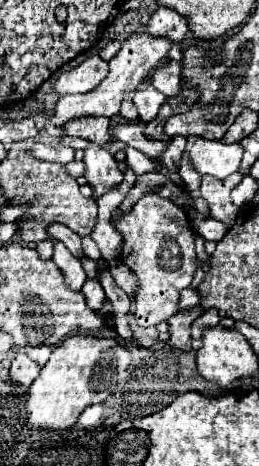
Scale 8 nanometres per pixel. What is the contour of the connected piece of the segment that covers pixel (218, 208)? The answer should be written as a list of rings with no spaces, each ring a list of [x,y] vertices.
[[[231,174],[225,180],[217,180],[211,176],[203,176],[201,180],[201,188],[199,188],[199,196],[205,198],[207,206],[209,206],[209,214],[227,224],[229,228],[233,226],[239,208],[231,202],[231,190],[243,180],[243,174]]]

